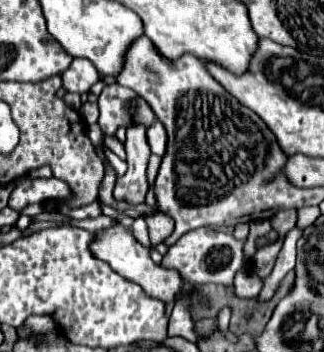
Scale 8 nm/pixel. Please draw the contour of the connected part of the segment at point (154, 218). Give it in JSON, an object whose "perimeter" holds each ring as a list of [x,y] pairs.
{"perimeter":[[[153,212],[149,216],[145,216],[145,222],[147,222],[147,228],[149,228],[149,238],[151,238],[151,244],[159,244],[163,242],[171,232],[173,232],[173,220],[169,214],[163,214],[163,212]]]}

